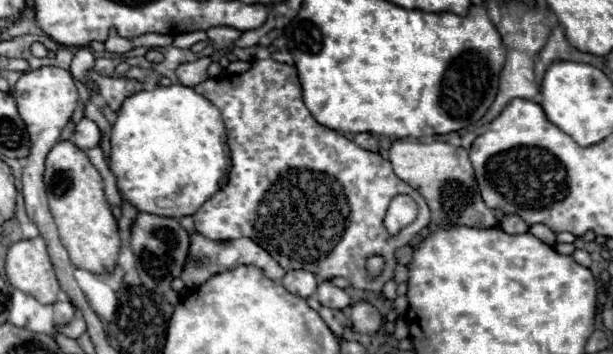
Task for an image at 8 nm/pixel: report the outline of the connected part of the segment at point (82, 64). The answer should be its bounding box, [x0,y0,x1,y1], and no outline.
[70,47,94,83]

